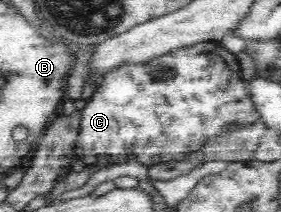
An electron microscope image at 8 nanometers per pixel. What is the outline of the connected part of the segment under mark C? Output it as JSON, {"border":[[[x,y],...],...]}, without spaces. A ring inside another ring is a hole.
{"border":[[[201,41],[167,51],[146,61],[123,61],[114,64],[103,74],[85,107],[78,112],[76,140],[64,167],[56,174],[55,183],[61,184],[73,172],[73,164],[81,162],[85,168],[99,170],[101,164],[123,164],[129,160],[151,168],[159,162],[187,160],[201,150],[211,138],[253,126],[261,121],[261,113],[254,107],[247,90],[241,61],[221,42]]]}

